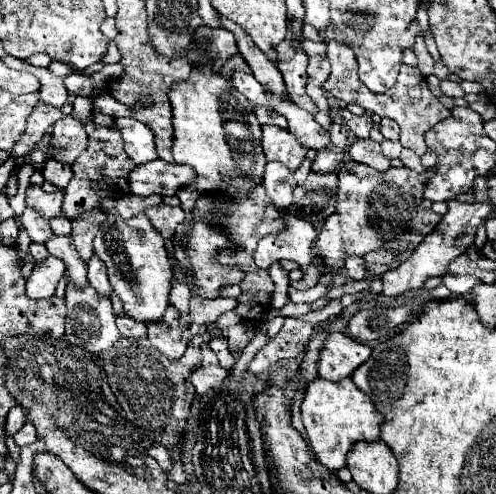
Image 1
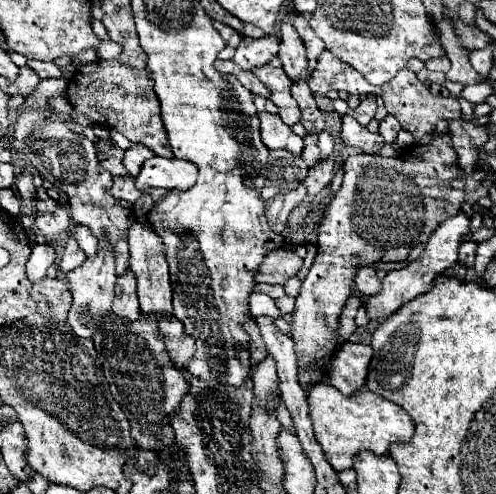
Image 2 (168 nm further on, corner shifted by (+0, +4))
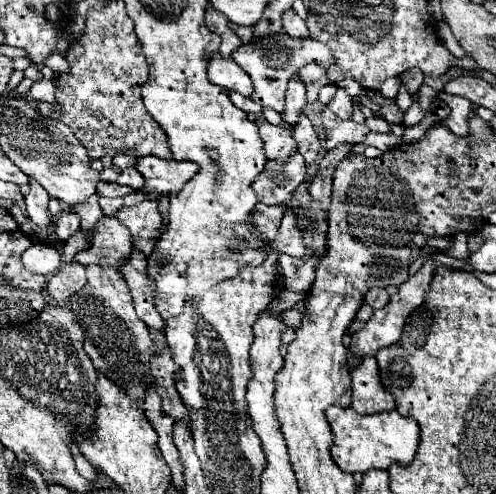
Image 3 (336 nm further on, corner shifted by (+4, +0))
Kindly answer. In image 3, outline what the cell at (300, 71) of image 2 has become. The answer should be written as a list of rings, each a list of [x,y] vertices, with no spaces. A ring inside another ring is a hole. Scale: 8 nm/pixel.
[[[295,73],[295,75],[289,79],[287,105],[285,105],[285,111],[281,113],[283,121],[287,121],[289,125],[295,125],[297,119],[299,119],[299,113],[303,111],[303,105],[305,105],[305,85],[303,85],[303,81],[299,79],[299,75]]]

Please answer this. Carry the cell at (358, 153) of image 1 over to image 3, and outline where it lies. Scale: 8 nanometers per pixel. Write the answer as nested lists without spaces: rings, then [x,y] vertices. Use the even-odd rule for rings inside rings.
[[[331,109],[323,111],[323,127],[325,127],[325,149],[333,149],[337,145],[355,145],[363,143],[369,127],[359,125],[355,121],[339,119]]]

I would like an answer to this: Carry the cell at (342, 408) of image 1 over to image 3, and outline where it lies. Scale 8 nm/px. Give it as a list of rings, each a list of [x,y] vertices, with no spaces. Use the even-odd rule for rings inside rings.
[[[331,405],[327,421],[333,431],[331,457],[345,473],[365,473],[369,469],[389,469],[391,463],[407,465],[413,461],[419,445],[419,425],[415,419],[399,415],[395,409],[379,411],[373,415],[361,415],[353,407]]]

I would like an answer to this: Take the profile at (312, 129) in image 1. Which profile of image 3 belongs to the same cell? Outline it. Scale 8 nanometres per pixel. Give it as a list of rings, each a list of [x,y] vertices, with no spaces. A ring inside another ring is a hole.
[[[285,31],[269,35],[269,37],[263,37],[257,43],[245,43],[245,45],[241,45],[233,53],[233,59],[251,77],[251,81],[255,85],[255,91],[251,95],[253,101],[259,103],[261,107],[275,109],[277,113],[281,113],[281,109],[285,109],[287,81],[289,81],[289,77],[293,73],[297,73],[301,67],[305,67],[311,61],[317,61],[325,69],[329,69],[329,65],[335,63],[333,53],[327,49],[325,43],[315,41],[311,37],[307,37],[307,39],[293,39]]]

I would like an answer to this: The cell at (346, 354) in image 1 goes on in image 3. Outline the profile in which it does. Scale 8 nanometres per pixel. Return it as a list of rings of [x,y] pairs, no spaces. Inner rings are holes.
[[[365,357],[353,369],[351,375],[351,407],[357,413],[377,413],[395,409],[393,397],[381,387],[375,357]]]

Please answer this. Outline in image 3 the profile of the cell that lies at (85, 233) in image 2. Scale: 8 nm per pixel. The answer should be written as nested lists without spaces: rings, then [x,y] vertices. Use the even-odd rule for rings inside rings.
[[[65,211],[59,215],[57,223],[55,223],[55,233],[59,239],[67,241],[73,233],[79,231],[79,217],[73,211]]]

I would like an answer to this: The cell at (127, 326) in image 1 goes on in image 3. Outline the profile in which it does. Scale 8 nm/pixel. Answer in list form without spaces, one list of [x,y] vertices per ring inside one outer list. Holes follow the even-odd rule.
[[[103,217],[95,225],[95,235],[91,247],[75,253],[75,259],[83,265],[95,263],[103,269],[117,269],[121,273],[125,261],[131,255],[131,237],[129,229],[117,221],[117,217]]]

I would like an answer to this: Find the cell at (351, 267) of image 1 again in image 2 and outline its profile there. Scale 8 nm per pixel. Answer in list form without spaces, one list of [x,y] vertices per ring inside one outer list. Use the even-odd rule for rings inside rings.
[[[373,267],[359,269],[359,273],[355,277],[355,285],[357,285],[357,291],[365,297],[381,293],[381,279],[377,277],[377,273],[373,275]]]

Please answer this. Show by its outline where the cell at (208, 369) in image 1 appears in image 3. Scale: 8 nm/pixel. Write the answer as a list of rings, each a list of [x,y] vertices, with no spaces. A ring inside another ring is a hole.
[[[135,251],[129,257],[129,263],[123,269],[123,277],[129,285],[133,303],[135,303],[135,311],[137,315],[155,331],[165,331],[165,321],[163,317],[157,313],[155,301],[153,301],[153,279],[147,273],[147,259],[143,253]]]

